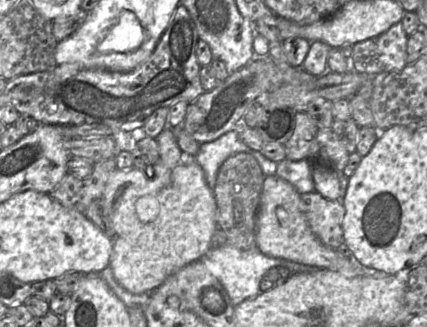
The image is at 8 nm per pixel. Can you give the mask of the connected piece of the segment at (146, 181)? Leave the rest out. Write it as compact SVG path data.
M182 152L181 163L168 167L158 161L142 170L116 169L109 177L103 192L103 201L112 230L112 257L110 266L116 281L132 294L152 293L168 277L186 265L202 259L211 248L211 239L217 228L217 205L202 167L195 161L186 161Z

